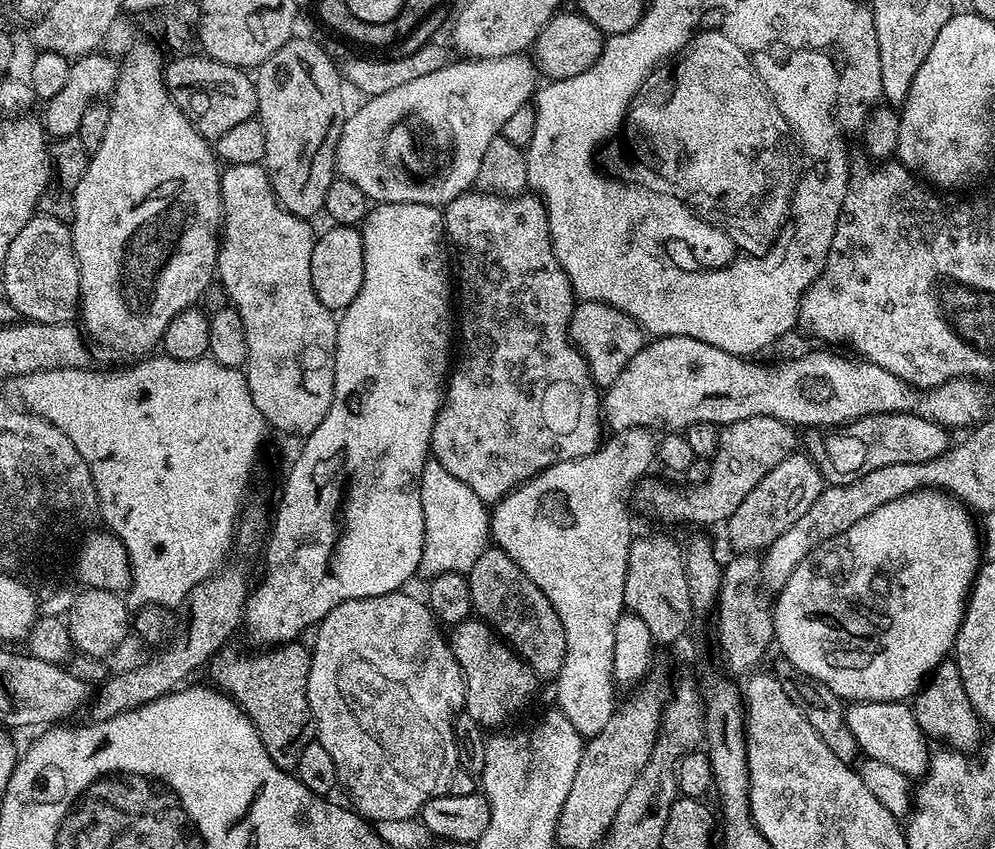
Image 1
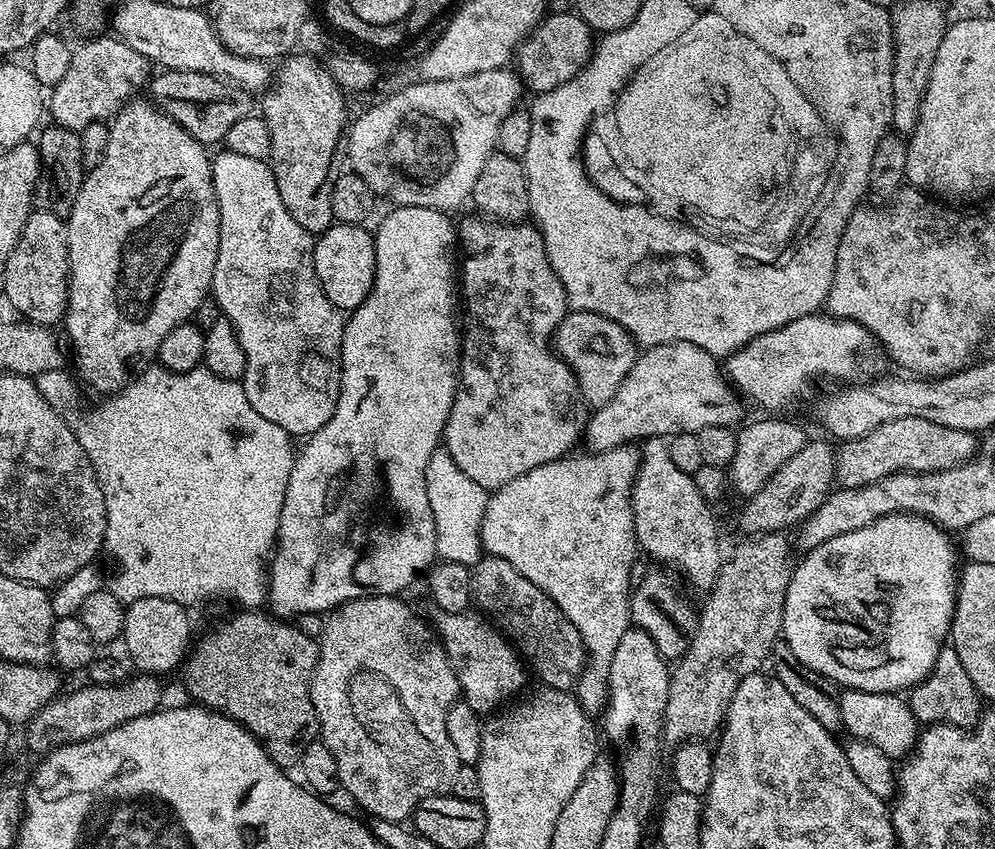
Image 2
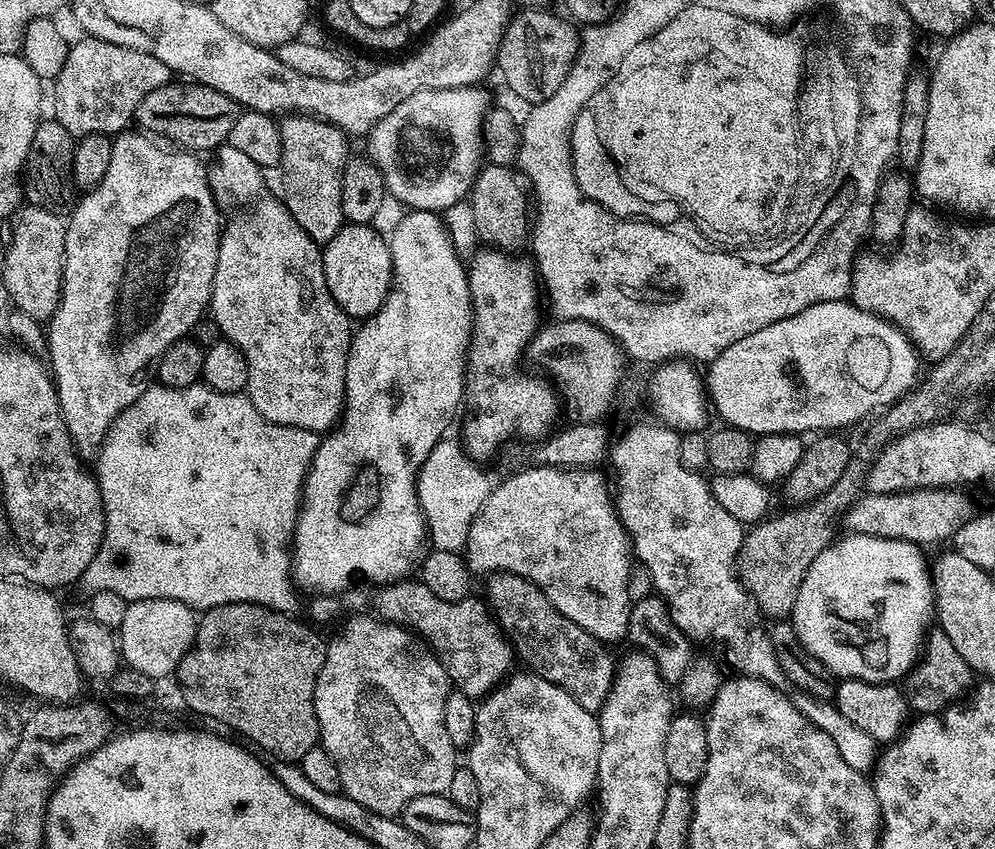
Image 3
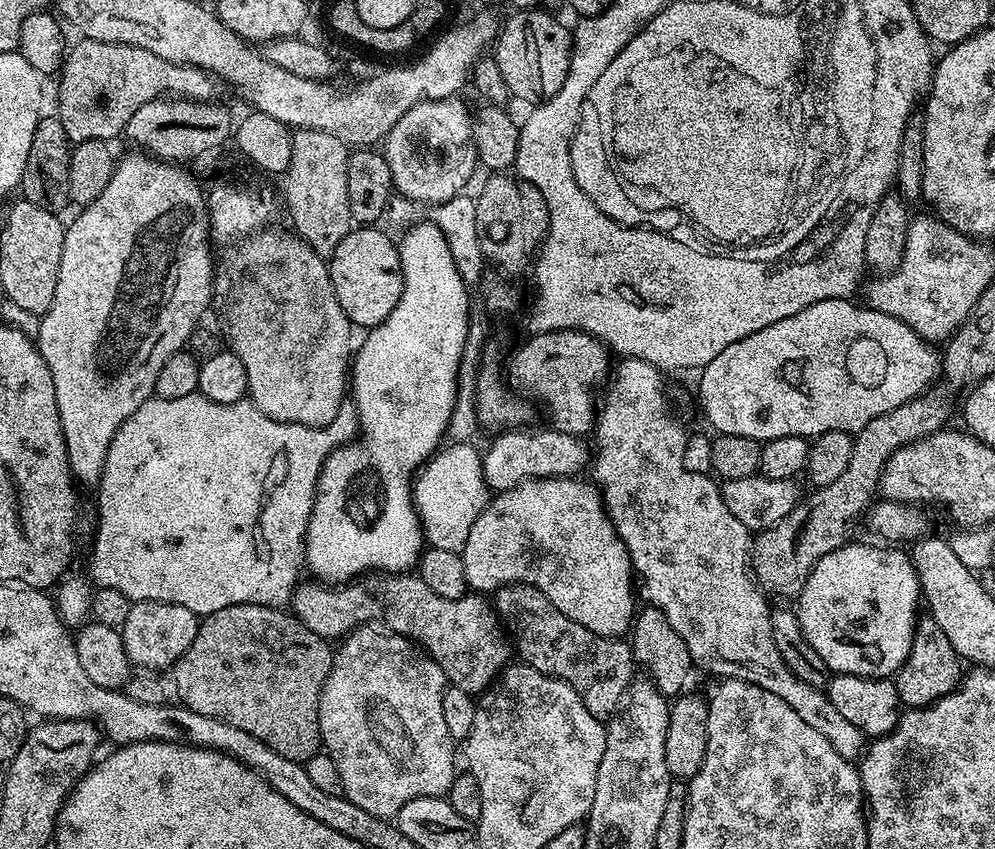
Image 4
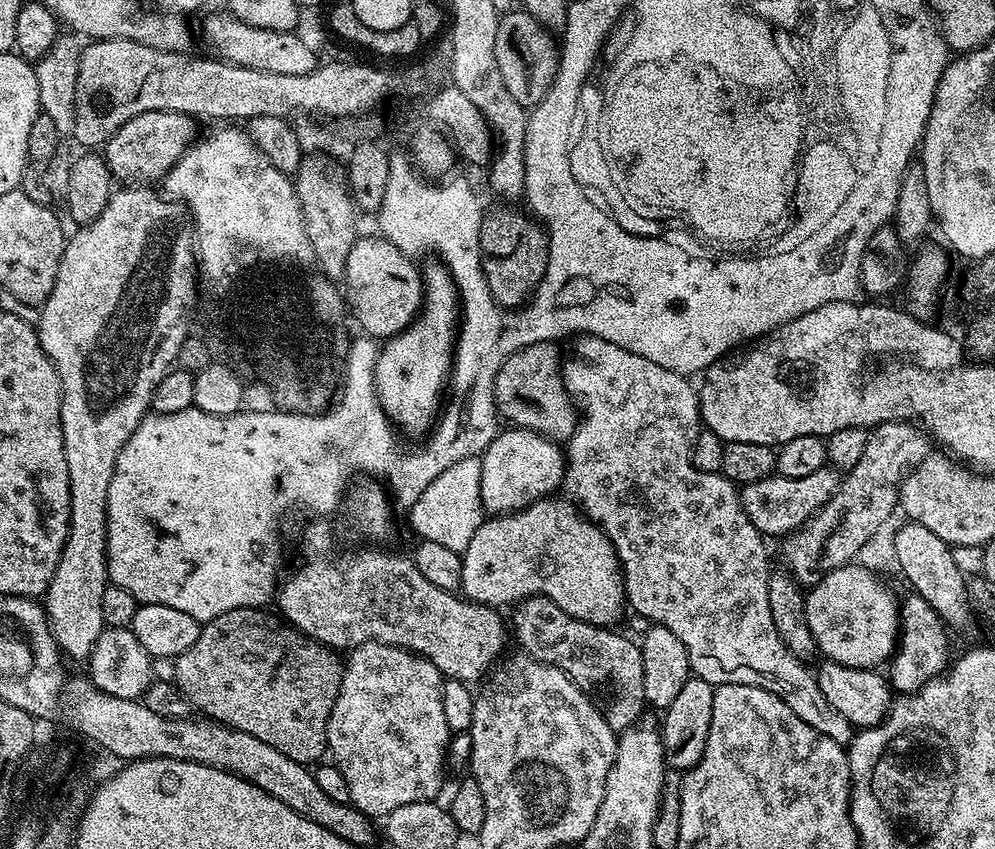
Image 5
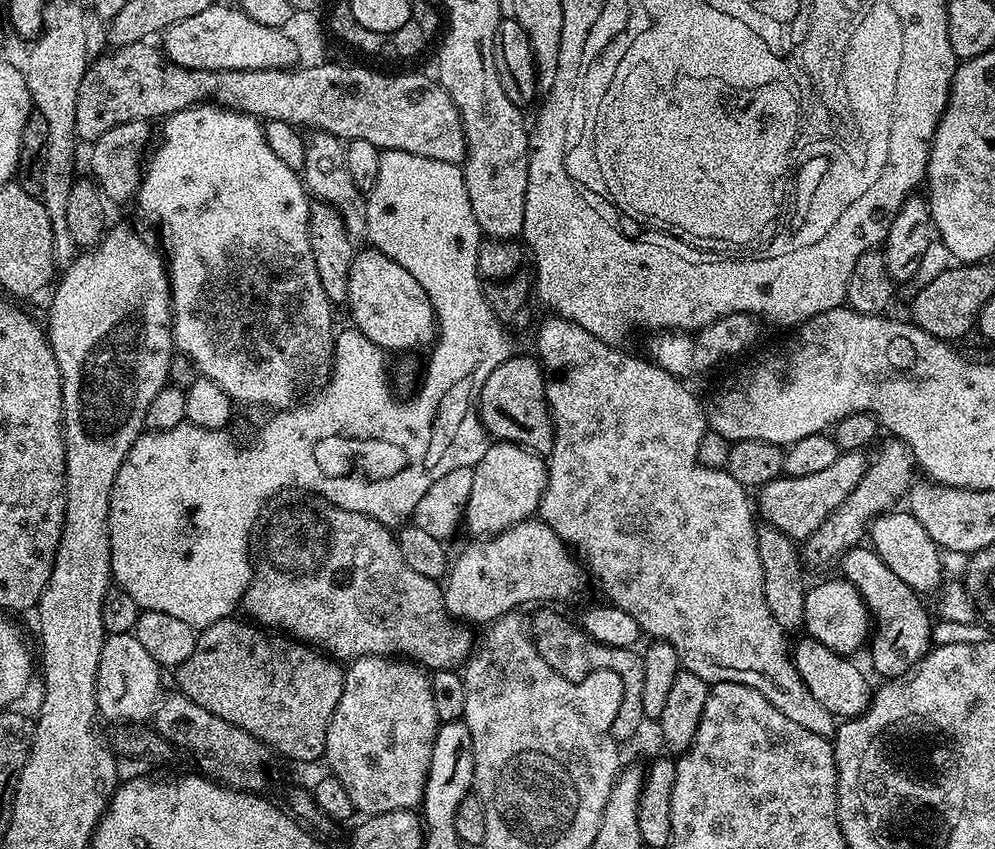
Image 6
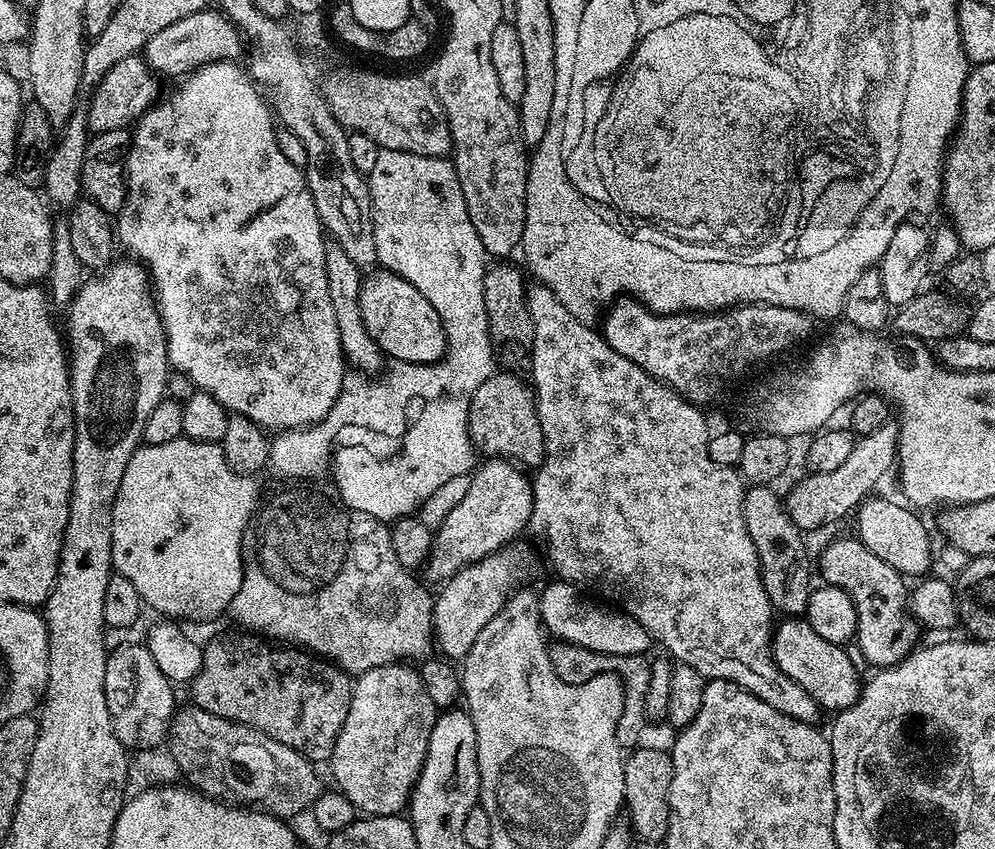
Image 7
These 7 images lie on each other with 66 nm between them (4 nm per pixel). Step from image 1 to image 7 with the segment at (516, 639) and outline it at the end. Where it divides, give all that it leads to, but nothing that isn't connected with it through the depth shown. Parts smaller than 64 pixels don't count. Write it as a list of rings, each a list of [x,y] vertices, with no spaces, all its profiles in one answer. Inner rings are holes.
[[[556,642],[548,649],[548,657],[554,666],[554,674],[562,682],[581,684],[603,672],[613,672],[624,684],[624,705],[622,718],[618,718],[616,737],[621,749],[632,750],[641,743],[646,727],[646,694],[650,690],[651,663],[644,656],[611,656],[594,650],[586,650],[577,644]],[[640,740],[640,741],[639,741]]]

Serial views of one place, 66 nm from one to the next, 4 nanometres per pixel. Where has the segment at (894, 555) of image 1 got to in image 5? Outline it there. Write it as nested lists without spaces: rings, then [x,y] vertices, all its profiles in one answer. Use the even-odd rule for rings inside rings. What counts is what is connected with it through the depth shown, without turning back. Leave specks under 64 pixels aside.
[[[860,562],[844,564],[841,568],[827,572],[818,583],[807,589],[804,605],[810,634],[814,634],[817,649],[827,659],[838,662],[842,666],[873,670],[891,661],[900,639],[900,600],[870,569],[863,568]]]

